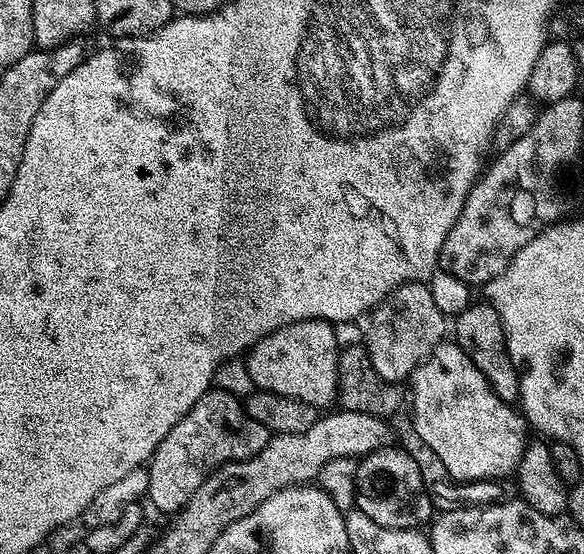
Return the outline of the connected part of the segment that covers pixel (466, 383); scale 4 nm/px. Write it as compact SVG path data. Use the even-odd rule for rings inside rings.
M443 341L426 358L410 376L411 395L409 391L409 403L415 410L415 431L419 434L418 442L424 447L433 449L445 469L455 479L498 479L503 475L510 476L519 465L519 459L523 456L525 438L523 439L524 420L520 412L510 403L503 403L493 393L493 389L485 381L485 377L465 357L465 353L453 341Z

